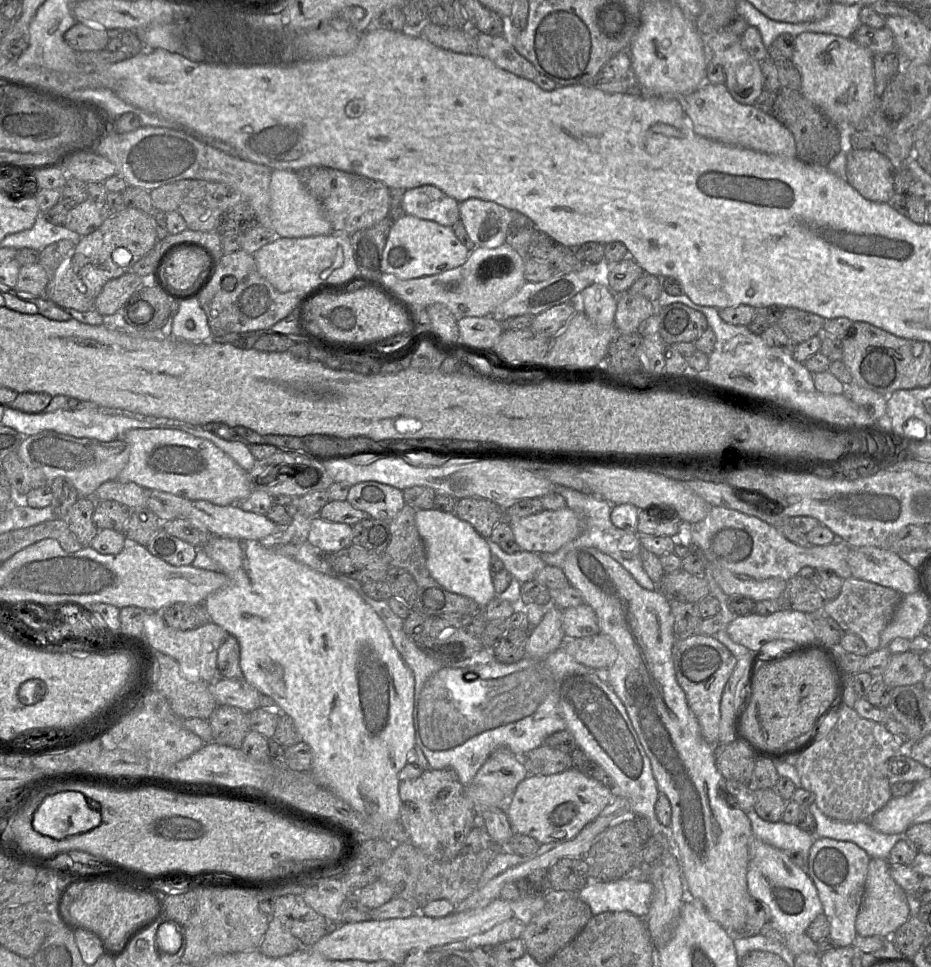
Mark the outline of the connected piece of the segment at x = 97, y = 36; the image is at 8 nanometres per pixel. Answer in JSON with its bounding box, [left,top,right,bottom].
[64,23,110,52]

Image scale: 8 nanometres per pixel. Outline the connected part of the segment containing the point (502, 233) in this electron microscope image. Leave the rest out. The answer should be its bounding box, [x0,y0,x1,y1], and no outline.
[459,198,511,249]

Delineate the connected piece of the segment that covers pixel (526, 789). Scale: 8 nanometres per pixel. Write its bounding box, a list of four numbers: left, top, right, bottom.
[508,768,613,844]

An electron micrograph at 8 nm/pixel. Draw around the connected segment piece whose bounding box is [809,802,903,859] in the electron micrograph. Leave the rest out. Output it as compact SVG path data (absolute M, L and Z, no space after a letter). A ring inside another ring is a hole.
M816 802L809 806L815 822L814 835L817 838L831 838L853 842L862 848L870 858L888 859L895 844L902 838L900 834L886 834L874 830L867 822L842 822L826 816Z

